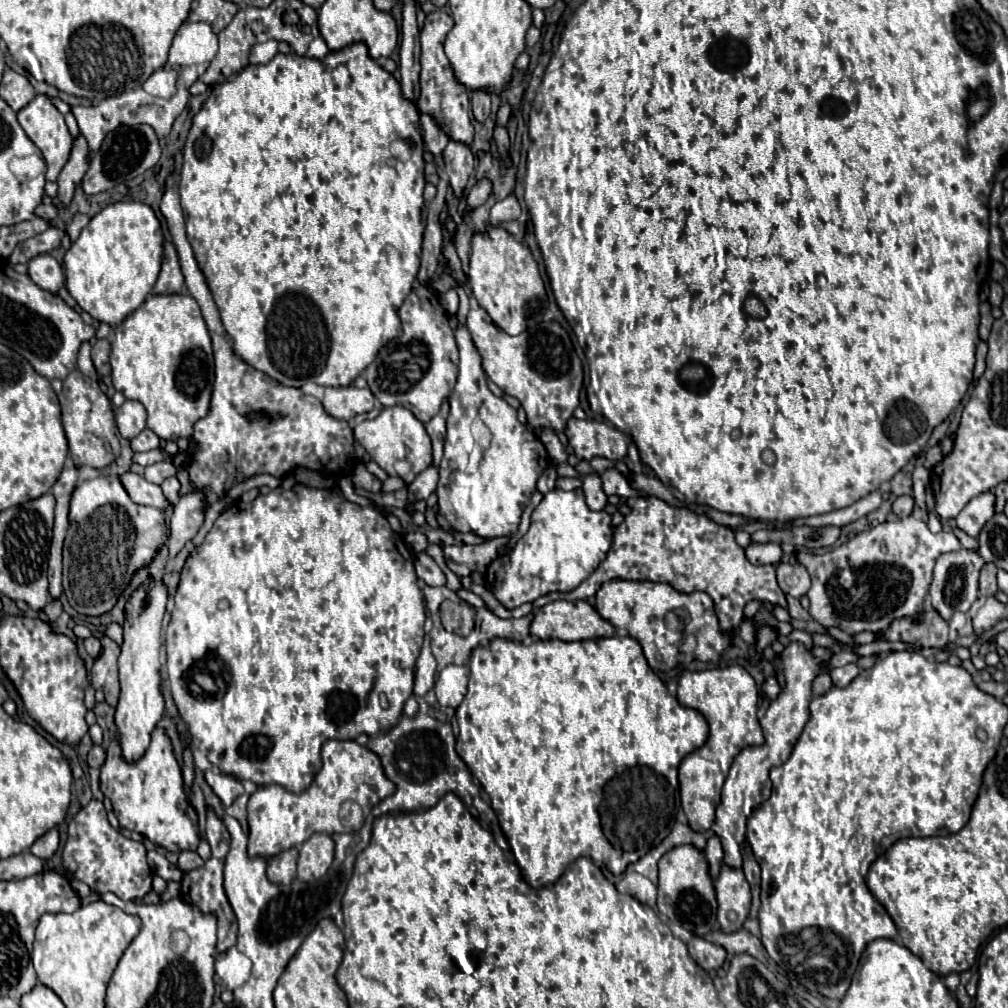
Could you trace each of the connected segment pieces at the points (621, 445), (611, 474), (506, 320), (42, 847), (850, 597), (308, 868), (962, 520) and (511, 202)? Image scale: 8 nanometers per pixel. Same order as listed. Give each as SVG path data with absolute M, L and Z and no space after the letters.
M570 418L566 424L566 438L580 460L592 460L594 456L622 460L628 448L628 436L624 432L596 420Z
M608 468L606 472L600 474L602 476L602 482L604 482L604 492L608 496L612 494L618 494L618 496L624 496L624 498L637 497L638 491L634 490L628 480L616 470L616 468Z
M502 226L488 228L486 232L472 238L468 282L478 304L506 334L520 334L526 330L528 302L540 300L540 306L546 306L546 288L530 248L518 242Z
M52 828L48 834L40 836L32 846L30 846L30 852L42 860L48 860L58 848L58 830Z
M908 516L908 518L900 518L892 522L882 522L876 528L854 536L852 540L840 544L838 548L826 554L796 552L796 560L802 566L806 566L806 570L812 576L812 586L808 590L808 598L810 598L808 612L824 628L836 626L848 634L856 634L864 630L878 632L888 628L896 618L918 616L924 608L924 598L928 594L928 588L932 582L932 570L938 556L944 552L954 552L958 548L962 546L952 532L932 534L924 520Z
M312 834L300 846L296 878L300 882L310 882L310 880L322 878L326 874L326 870L330 868L332 858L334 858L332 838L328 834Z
M992 490L978 494L956 516L958 528L964 530L968 536L976 536L982 530L982 526L988 522L988 518L994 516L994 504L996 504L996 496L994 496Z
M510 194L510 196L506 196L504 200L500 200L500 202L496 202L492 206L492 210L490 210L490 226L516 220L518 216L520 216L520 204L518 204L516 196Z

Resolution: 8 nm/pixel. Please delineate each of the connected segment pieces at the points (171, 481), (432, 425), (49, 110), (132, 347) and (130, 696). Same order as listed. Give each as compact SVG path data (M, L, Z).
M167 478L161 484L161 488L163 494L170 502L170 504L175 505L180 498L180 494L179 494L180 482L176 480L176 478Z
M444 400L440 412L426 424L426 432L428 432L430 440L432 440L432 450L434 450L434 466L438 466L440 458L442 458L442 446L444 446L444 438L446 438L448 412L450 412L450 404L448 404L448 400Z
M38 94L30 104L18 112L18 122L26 136L42 150L48 172L46 180L56 180L62 166L68 162L72 136L64 122L64 116L56 110L52 100Z
M150 296L136 312L132 312L114 332L112 338L112 382L128 400L138 400L148 412L146 426L162 440L190 438L194 424L208 414L214 386L214 356L212 342L200 308L192 296Z
M148 578L136 588L124 608L124 642L118 656L120 668L120 702L116 706L116 726L120 734L122 754L128 762L136 762L150 744L150 734L158 720L164 716L164 698L160 694L160 646L162 646L162 624L168 606L168 588L162 580Z

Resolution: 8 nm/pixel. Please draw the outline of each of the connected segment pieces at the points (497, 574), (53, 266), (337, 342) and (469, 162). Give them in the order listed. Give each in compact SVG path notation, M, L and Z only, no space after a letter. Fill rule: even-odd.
M550 490L544 494L542 502L534 508L532 512L532 524L526 536L518 540L512 552L496 558L488 570L486 570L486 582L492 588L494 596L506 606L506 608L516 608L526 602L534 602L536 598L548 594L548 592L570 592L574 590L580 582L584 582L596 566L606 558L606 552L612 546L612 516L606 510L594 512L588 508L584 502L582 490Z
M38 254L36 258L32 258L32 262L28 262L28 274L40 288L54 294L64 286L62 266L50 254Z
M356 42L356 44L344 46L340 52L328 52L326 58L322 58L322 60L308 58L308 56L298 56L294 52L290 52L290 54L280 54L278 52L268 64L254 64L254 66L250 64L250 66L242 68L234 80L228 80L228 82L212 88L212 92L210 92L208 100L204 102L202 110L192 118L192 126L190 126L186 144L184 144L184 162L182 162L182 180L180 180L180 204L182 204L182 212L184 212L184 220L186 220L188 240L190 240L190 244L194 242L192 250L194 250L194 256L198 260L198 266L200 266L200 270L206 276L208 288L210 288L210 292L214 296L214 302L216 302L218 310L220 310L222 324L224 324L226 332L234 338L234 352L246 364L250 364L256 370L268 374L270 378L278 380L284 386L300 388L306 382L314 382L314 384L320 384L320 386L350 386L356 376L364 374L366 366L376 358L378 350L384 344L388 344L392 338L402 334L398 308L402 306L404 298L410 294L412 284L414 284L416 274L418 274L418 268L420 268L420 246L422 246L422 234L424 234L424 198L422 198L422 192L424 192L424 184L426 184L426 180L424 180L424 164L426 162L424 162L424 140L422 140L422 132L420 132L420 112L416 110L416 106L412 102L408 102L402 96L400 82L390 72L386 72L382 66L378 66L376 60L370 58L368 48L364 46L364 42ZM396 140L400 140L400 142L404 142L408 146L408 158L396 156L392 152L392 144Z
M450 140L444 150L444 168L450 178L450 186L456 192L456 196L462 196L468 176L474 170L474 156L470 148L462 142Z

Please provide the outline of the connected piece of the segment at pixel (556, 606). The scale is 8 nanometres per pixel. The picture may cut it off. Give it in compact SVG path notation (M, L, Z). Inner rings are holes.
M558 600L534 612L530 634L542 640L558 638L572 642L572 640L614 636L616 628L584 600L578 602Z

